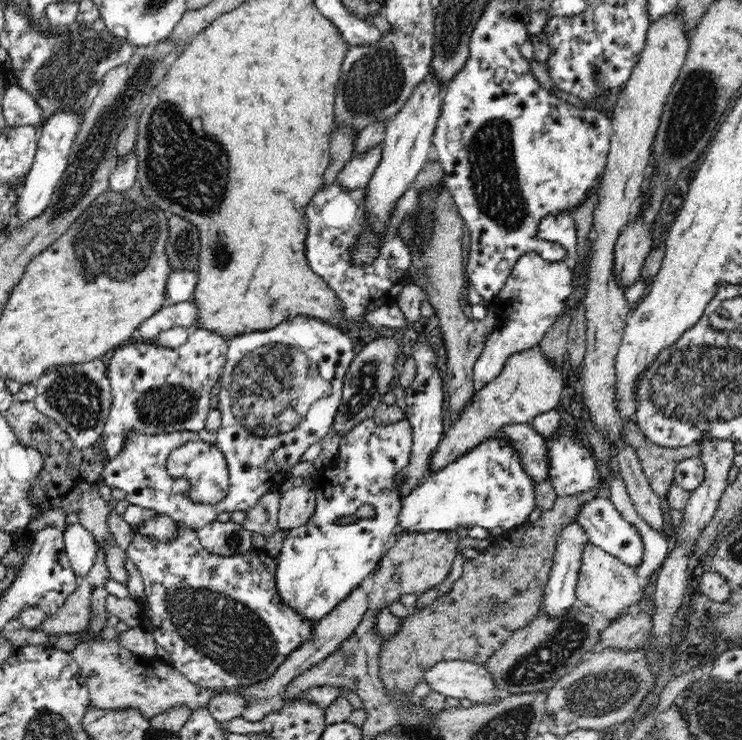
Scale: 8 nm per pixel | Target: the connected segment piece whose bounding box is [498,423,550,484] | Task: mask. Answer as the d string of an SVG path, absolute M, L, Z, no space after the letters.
M531 423L506 425L498 433L520 451L522 466L536 484L549 478L548 440L538 434Z

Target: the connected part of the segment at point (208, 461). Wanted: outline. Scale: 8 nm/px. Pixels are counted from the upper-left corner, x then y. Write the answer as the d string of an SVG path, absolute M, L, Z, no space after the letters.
M190 442L176 448L166 461L168 474L172 478L185 478L189 480L189 498L194 502L216 504L226 498L228 492L228 465L224 454L216 447L206 442Z

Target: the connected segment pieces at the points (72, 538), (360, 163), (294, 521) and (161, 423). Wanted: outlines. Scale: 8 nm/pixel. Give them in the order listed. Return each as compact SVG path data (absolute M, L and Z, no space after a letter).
M81 523L73 524L63 531L65 553L78 579L87 575L98 556L99 546L91 532Z
M381 144L359 157L353 156L338 173L335 183L348 190L364 189L380 162L380 152Z
M299 487L289 493L281 493L279 500L279 528L289 529L304 526L316 510L316 497L309 487Z
M201 327L191 331L188 342L176 349L138 340L119 347L107 367L113 401L98 445L104 455L114 459L122 451L126 430L160 434L204 429L212 390L221 380L228 350L222 335Z

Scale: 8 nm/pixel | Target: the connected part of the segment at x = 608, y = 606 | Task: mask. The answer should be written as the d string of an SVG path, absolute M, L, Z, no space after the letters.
M588 542L582 545L584 548L580 552L580 570L578 570L576 590L576 597L579 600L584 600L592 608L596 608L602 616L612 620L618 616L618 612L622 612L624 608L644 598L636 567L622 562L595 544Z

